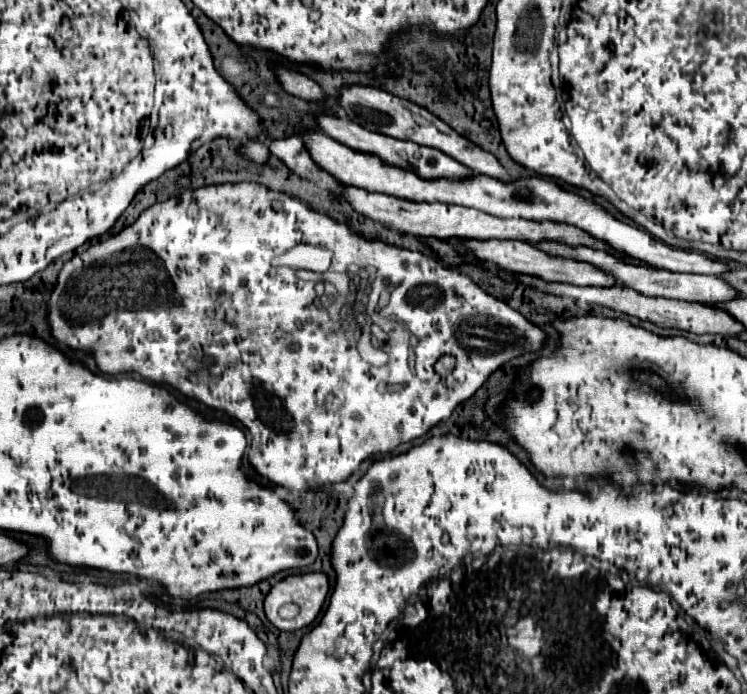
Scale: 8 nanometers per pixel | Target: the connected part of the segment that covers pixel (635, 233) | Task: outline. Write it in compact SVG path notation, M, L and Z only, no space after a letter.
M310 130L310 132L304 132L302 136L306 142L306 148L310 150L312 160L320 168L328 170L340 182L364 188L368 192L382 192L382 194L390 194L390 196L406 198L406 200L414 200L414 202L458 204L458 206L476 208L476 210L482 210L482 212L488 212L488 214L494 214L500 218L528 218L528 220L538 220L538 222L542 222L542 220L568 222L572 226L578 226L578 228L590 232L596 238L606 240L616 250L622 250L622 252L626 252L638 260L644 260L656 268L664 268L664 270L672 270L672 272L690 272L690 274L716 272L710 276L718 276L718 278L724 278L724 274L730 272L730 268L724 262L714 260L714 258L700 254L700 252L690 252L690 250L680 250L680 248L668 246L668 244L652 238L644 230L638 230L634 226L618 222L616 218L612 218L608 212L604 212L594 202L588 202L572 192L564 192L554 182L544 180L544 178L520 178L512 184L504 184L504 182L496 182L496 178L474 174L472 178L468 178L468 182L448 182L448 180L424 182L424 180L416 178L416 174L412 174L410 170L392 168L392 166L386 166L384 162L380 162L380 158L376 158L376 156L348 150L346 146L332 140L324 132Z

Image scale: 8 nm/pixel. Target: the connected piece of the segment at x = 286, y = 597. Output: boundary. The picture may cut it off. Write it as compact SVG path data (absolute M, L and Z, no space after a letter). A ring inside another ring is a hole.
M324 572L290 574L268 592L268 596L264 600L266 618L284 632L300 630L300 628L312 624L312 620L318 616L328 590L330 590L330 578ZM288 602L296 602L300 606L298 616L292 620L284 620L278 616L280 606L284 606Z

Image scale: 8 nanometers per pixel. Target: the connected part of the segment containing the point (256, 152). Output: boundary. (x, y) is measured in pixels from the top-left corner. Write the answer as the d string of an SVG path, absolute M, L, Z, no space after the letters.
M246 142L242 146L242 154L254 162L266 162L268 158L268 146L260 142Z

